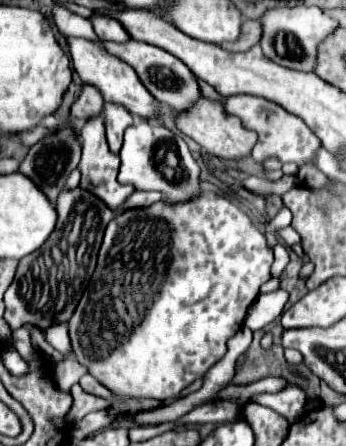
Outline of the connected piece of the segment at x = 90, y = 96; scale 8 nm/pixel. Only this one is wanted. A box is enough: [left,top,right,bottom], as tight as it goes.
[71,84,105,124]

